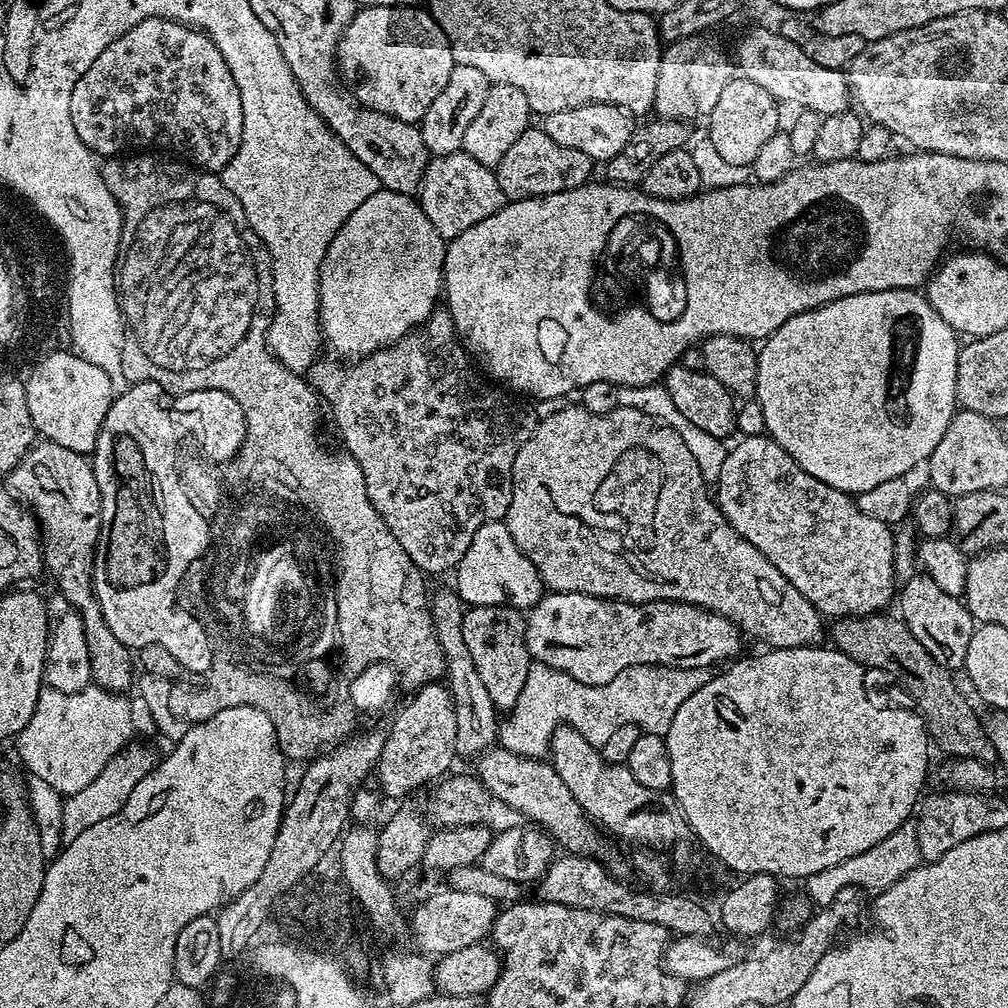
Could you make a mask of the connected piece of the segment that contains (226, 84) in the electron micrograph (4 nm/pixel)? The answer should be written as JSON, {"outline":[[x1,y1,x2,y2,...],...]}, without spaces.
{"outline":[[151,16,148,20,138,22,138,26,126,30,126,34,122,34,114,42,110,42,110,46,106,46,106,50,102,50,102,54,94,58,90,70,86,70,86,74,78,78,74,86,74,94,70,94,70,122,74,122,74,130,78,130,78,138,82,138,84,145,97,157,115,158,133,150,169,148,172,151,169,153,183,158,187,163,203,171,220,174,230,162,230,158,238,154,238,146,242,142,242,94,238,94,238,82,234,82,234,74,230,74,230,66,226,66,226,58,222,58,222,50,214,46,214,42,205,32,201,32,199,28,189,28,186,24,179,24,176,20]]}

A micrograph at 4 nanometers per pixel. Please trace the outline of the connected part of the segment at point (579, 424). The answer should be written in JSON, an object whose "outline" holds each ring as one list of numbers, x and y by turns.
{"outline":[[583,406,576,408,560,408,557,412,549,414,545,420,537,423,532,436,518,450,518,458,514,458,514,470,512,471,512,497,506,523,510,530,510,538,534,562,534,570,538,570,540,581,545,589,554,592,577,592,578,594,590,594,601,596,604,600,625,600,631,604,649,604,655,600,678,600,686,604,693,604,699,608,705,608,708,612,717,612,730,622,734,622,740,628,741,633,753,636,761,640,764,646,774,648,806,648,821,643,820,623,822,617,820,611,809,600,802,598,794,586,782,578,778,566,762,554,750,542,746,542,730,526,730,522,722,514,719,504,710,495,709,485,702,478,702,470,698,470,698,462,694,462,694,454,682,442,680,435,674,431,672,425,665,424,662,420,656,420,650,414,642,414,642,410,618,407,610,410,610,414,590,414]]}

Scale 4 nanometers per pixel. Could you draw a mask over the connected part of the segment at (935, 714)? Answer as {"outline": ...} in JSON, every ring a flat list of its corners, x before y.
{"outline":[[877,614,874,616,842,616,835,621,832,628,832,640,836,651,846,654,853,662,860,665,865,670,877,668,880,672,889,672,894,679,900,680,902,687,908,691,908,696,913,700,915,711,920,713,924,720,924,727,928,729,928,734,933,745,936,744,945,752,945,757,957,760,977,760,983,764,992,766,997,763,996,750,984,733,984,725,981,717,976,715,974,710,970,710,965,699,958,694,958,689,954,686,954,678,949,669,938,666,930,654,926,654,926,646,910,634,910,630,903,620,895,615]]}

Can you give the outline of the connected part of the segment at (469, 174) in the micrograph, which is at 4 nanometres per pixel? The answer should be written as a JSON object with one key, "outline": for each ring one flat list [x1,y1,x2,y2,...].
{"outline":[[461,150,429,159,420,183,418,203,426,218,430,218,430,226,447,242,470,230,470,226,478,226,490,214,498,214,505,206,506,197,501,177]]}

